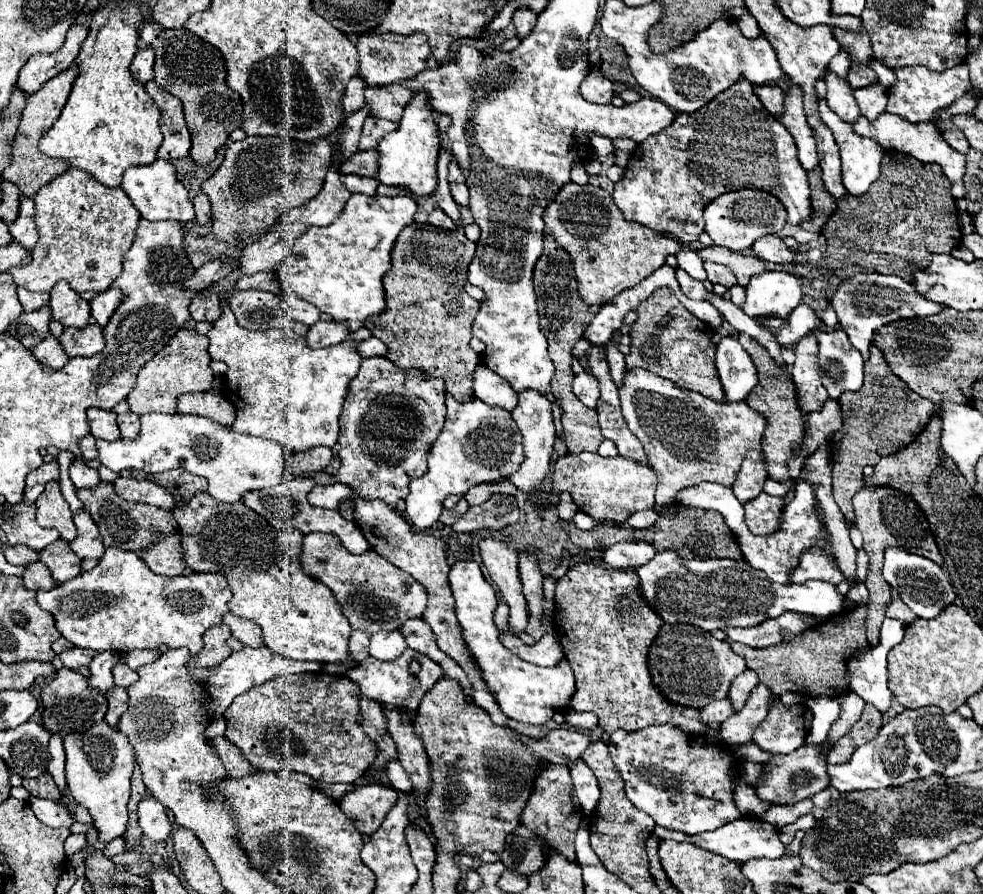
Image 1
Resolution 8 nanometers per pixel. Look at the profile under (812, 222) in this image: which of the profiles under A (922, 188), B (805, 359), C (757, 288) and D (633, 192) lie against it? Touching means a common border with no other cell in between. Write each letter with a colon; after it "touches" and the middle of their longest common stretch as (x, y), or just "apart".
A: touches (828, 218)
B: apart
C: apart
D: touches (809, 197)

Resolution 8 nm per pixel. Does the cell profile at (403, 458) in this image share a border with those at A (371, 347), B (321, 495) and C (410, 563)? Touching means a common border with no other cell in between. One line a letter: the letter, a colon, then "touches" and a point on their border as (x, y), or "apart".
A: touches (373, 355)
B: touches (337, 481)
C: touches (375, 498)

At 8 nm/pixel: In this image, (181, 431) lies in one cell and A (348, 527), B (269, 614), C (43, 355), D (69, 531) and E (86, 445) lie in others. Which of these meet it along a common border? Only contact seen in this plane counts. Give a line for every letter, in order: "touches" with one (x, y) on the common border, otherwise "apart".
A: touches (263, 487)
B: touches (221, 501)
C: apart
D: apart
E: touches (97, 449)

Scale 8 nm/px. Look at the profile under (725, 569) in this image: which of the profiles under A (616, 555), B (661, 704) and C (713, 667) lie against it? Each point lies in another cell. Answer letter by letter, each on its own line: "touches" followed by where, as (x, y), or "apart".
A: touches (646, 562)
B: touches (646, 598)
C: touches (691, 624)

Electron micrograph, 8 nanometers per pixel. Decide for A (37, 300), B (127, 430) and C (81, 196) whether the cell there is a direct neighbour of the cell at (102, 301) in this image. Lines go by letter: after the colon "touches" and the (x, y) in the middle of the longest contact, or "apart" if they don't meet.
A: apart
B: apart
C: touches (104, 290)

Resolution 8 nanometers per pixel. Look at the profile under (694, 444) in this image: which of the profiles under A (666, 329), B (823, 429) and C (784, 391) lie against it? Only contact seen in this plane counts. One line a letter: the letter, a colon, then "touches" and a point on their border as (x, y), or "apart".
A: touches (676, 383)
B: apart
C: touches (764, 417)

